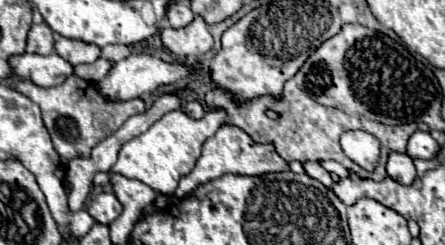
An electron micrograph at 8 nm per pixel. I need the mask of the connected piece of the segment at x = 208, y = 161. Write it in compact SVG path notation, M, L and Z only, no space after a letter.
M226 124L226 126L218 128L218 132L214 134L214 138L208 138L204 142L202 156L198 158L194 170L180 180L178 190L176 190L176 198L184 198L196 186L204 184L208 180L214 180L218 176L224 176L224 174L262 176L262 174L268 174L268 172L286 172L286 170L288 170L288 162L284 162L270 144L256 144L244 130Z

